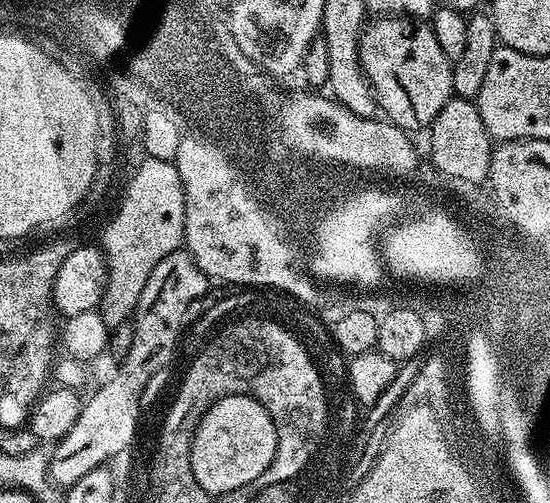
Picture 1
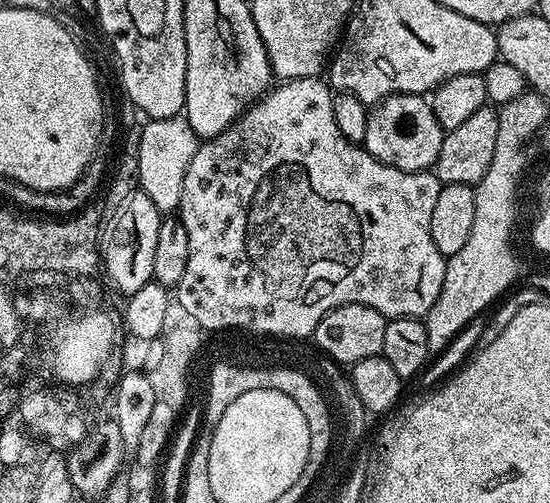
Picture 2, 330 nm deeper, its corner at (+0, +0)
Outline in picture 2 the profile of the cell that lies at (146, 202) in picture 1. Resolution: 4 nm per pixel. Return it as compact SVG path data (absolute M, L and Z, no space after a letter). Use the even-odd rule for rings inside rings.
M181 114L170 118L149 119L148 125L140 128L140 149L138 150L138 188L158 206L162 214L172 214L179 209L182 198L182 178L194 158L198 137L190 126L188 117Z

